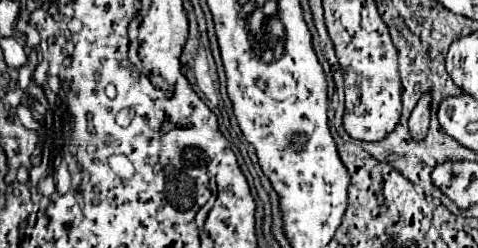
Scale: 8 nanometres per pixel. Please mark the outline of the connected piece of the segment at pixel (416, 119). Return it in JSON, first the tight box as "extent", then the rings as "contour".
{"extent":[409,92,431,140],"contour":[[[423,92],[417,106],[411,110],[411,116],[409,116],[409,134],[413,140],[425,138],[429,120],[431,120],[431,96],[429,92]]]}

